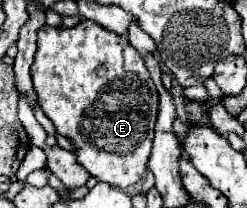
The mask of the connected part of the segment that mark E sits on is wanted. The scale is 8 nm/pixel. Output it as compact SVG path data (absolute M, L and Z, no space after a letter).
M82 20L74 28L44 26L38 36L38 50L32 64L32 84L40 108L52 120L56 132L70 140L78 162L90 176L116 188L134 186L144 176L156 124L158 96L148 70L144 68L142 56L130 46L126 36L108 32L90 20Z

